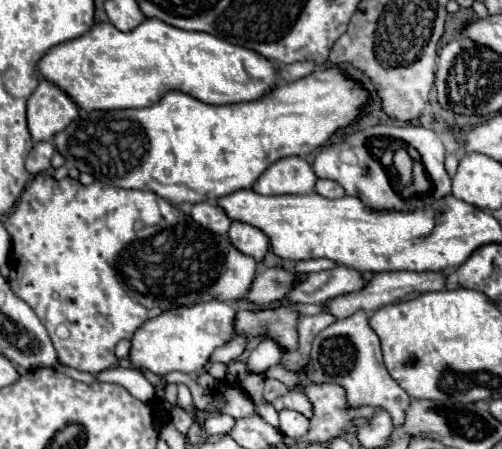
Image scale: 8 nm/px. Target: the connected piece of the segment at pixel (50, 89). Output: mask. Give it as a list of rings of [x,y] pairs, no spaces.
[[[40,80],[28,98],[28,130],[34,142],[50,142],[56,132],[64,130],[78,116],[76,102],[48,80]]]

